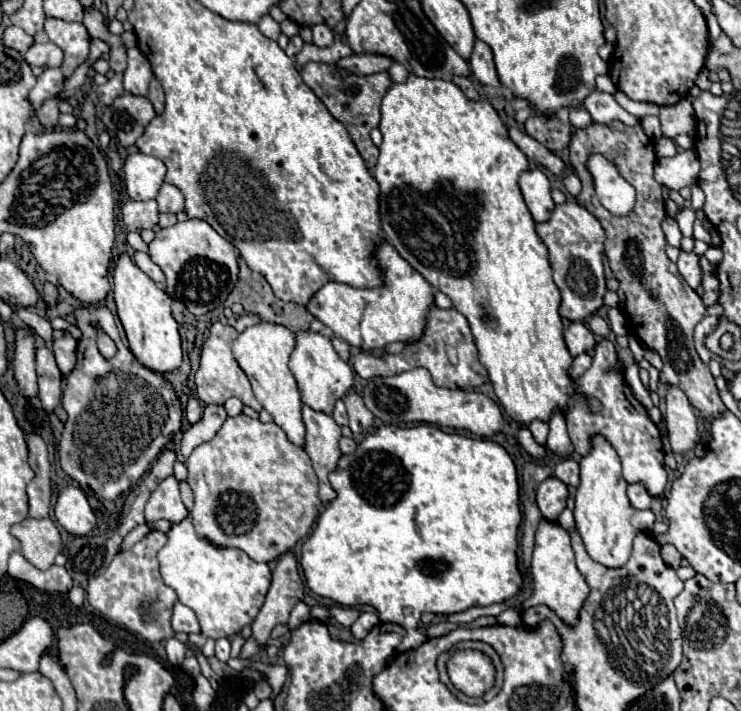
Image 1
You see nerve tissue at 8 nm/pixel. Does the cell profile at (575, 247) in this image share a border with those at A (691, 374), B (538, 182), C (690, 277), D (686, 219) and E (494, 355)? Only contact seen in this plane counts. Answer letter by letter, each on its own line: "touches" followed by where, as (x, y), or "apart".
A: touches (600, 225)
B: touches (547, 219)
C: apart
D: apart
E: touches (551, 268)

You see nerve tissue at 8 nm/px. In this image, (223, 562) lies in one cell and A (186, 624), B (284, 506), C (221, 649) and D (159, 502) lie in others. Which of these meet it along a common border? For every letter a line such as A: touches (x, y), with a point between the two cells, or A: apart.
A: touches (194, 613)
B: touches (226, 546)
C: touches (223, 636)
D: touches (181, 519)

